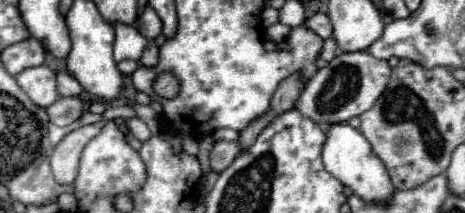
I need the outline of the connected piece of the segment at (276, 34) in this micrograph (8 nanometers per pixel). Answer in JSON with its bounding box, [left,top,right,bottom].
[266,23,292,43]

